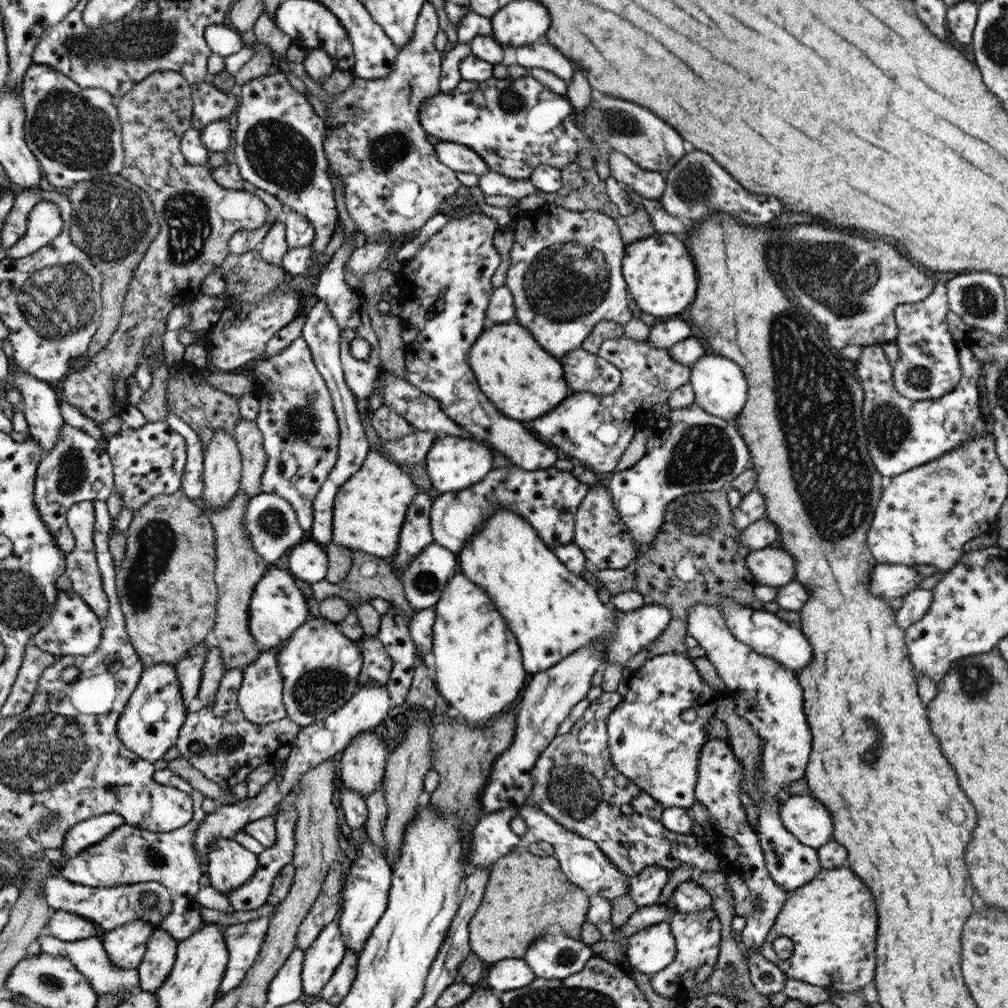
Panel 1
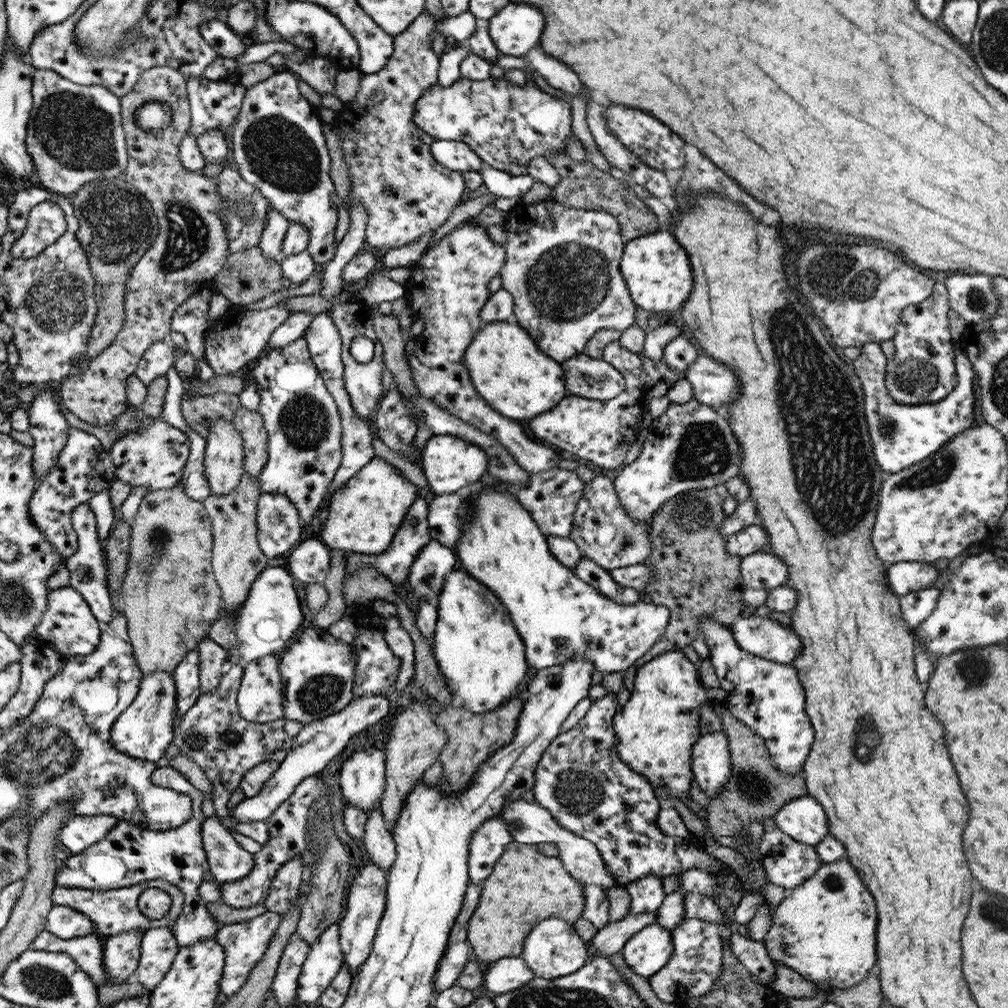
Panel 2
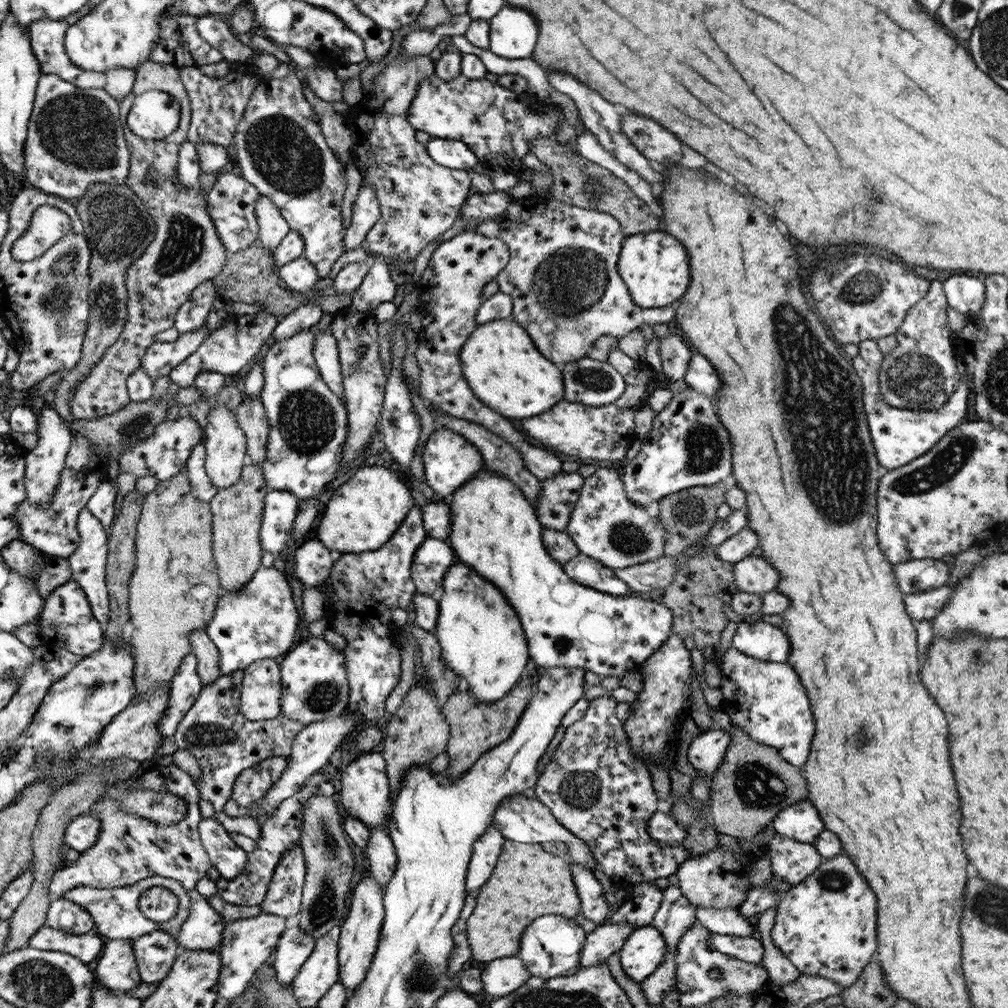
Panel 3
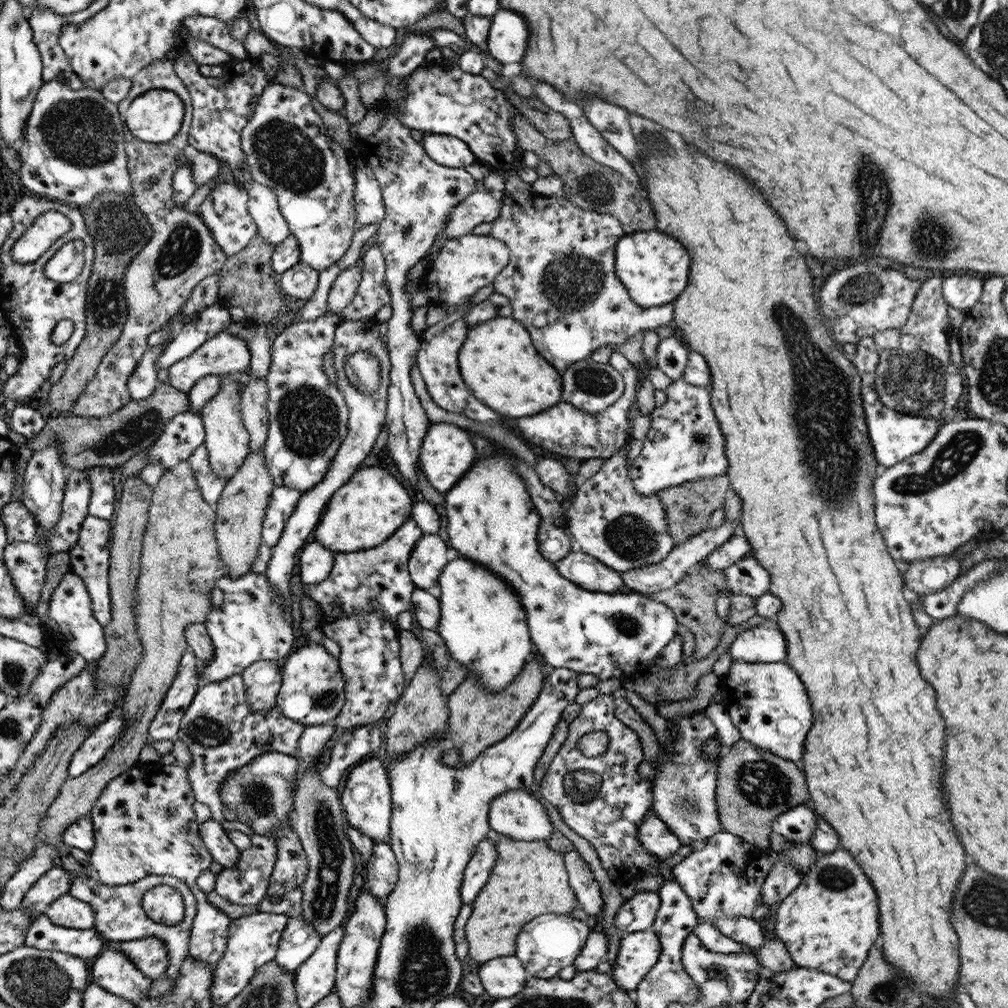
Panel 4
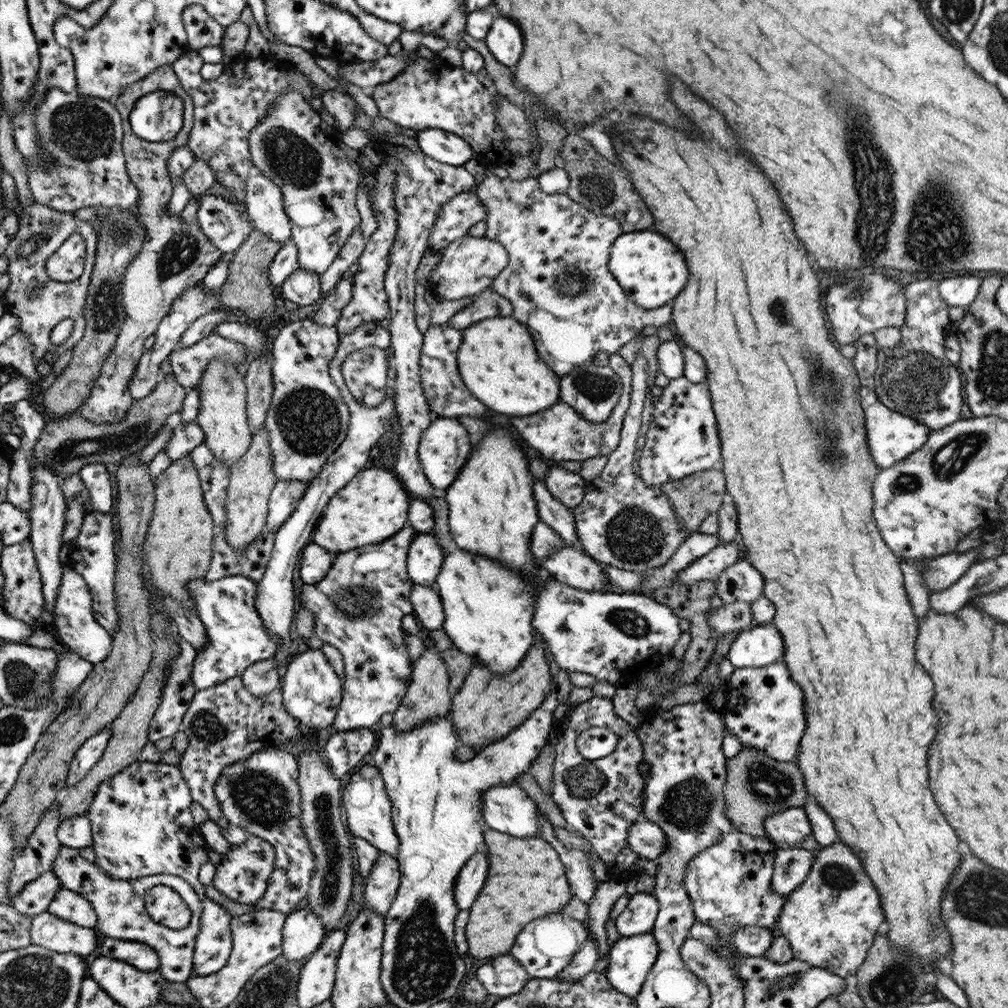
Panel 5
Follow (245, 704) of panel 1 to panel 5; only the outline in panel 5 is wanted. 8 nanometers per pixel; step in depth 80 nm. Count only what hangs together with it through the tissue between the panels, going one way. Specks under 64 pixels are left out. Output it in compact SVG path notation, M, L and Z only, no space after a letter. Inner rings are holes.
M260 660L248 666L241 678L254 696L263 697L281 684L280 669L274 660Z

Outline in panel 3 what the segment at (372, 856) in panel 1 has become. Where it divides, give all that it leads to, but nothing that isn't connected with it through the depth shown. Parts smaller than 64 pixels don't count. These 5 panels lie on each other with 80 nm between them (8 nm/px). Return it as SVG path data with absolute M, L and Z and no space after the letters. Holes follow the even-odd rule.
M364 876L352 892L351 907L341 925L341 933L338 944L338 977L339 981L348 990L348 995L356 991L367 978L367 972L371 967L372 959L380 938L380 931L384 922L385 908L383 905L384 887L376 883L376 878Z

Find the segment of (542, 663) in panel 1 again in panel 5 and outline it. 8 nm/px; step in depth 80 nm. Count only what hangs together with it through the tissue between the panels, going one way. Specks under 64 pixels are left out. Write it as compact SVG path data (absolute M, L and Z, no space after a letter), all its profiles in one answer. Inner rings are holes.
M504 428L488 430L488 434L471 450L471 455L460 469L456 480L444 492L449 508L449 529L455 535L456 544L462 550L499 560L528 577L537 586L532 601L532 628L535 636L544 642L547 655L555 668L584 672L597 681L615 684L626 675L652 676L672 654L672 648L683 634L679 626L680 619L668 606L653 600L649 593L580 591L551 576L530 550L533 528L540 521L533 495L533 479L529 460L512 432Z

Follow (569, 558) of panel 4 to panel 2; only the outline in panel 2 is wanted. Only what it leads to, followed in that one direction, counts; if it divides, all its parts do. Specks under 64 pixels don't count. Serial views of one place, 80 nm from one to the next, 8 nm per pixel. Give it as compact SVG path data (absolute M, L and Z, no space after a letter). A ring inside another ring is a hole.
M582 557L571 571L580 579L596 588L603 596L618 602L618 604L636 604L644 599L642 594L634 591L633 588L618 584L608 573L608 570L602 568L596 561L590 560L588 557Z

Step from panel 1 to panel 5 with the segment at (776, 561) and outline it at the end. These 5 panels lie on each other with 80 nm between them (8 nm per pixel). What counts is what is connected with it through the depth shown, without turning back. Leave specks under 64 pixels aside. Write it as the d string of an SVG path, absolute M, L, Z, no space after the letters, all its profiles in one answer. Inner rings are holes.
M744 558L723 570L716 581L716 595L724 605L732 604L734 600L751 604L764 594L764 577Z

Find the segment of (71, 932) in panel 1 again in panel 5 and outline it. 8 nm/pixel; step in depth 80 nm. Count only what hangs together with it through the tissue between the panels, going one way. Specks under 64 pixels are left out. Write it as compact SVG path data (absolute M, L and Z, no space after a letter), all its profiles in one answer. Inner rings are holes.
M64 887L59 888L48 911L54 916L59 916L62 920L83 925L84 928L95 929L98 922L98 914L91 901L80 893Z

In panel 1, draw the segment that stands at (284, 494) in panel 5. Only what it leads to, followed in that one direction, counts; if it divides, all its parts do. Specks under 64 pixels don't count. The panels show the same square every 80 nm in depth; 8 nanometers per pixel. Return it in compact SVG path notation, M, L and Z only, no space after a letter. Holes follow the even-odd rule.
M261 492L259 495L251 497L247 503L247 514L243 521L248 536L251 537L252 546L268 564L282 558L288 550L292 550L307 538L306 531L299 525L296 511L292 505L275 494Z

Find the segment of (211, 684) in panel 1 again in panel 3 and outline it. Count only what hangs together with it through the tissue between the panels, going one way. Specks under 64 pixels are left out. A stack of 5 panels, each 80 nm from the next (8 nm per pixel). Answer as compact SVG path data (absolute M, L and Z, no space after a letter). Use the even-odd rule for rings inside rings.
M202 630L191 635L191 644L191 650L197 659L200 679L206 685L213 683L222 676L219 650Z

